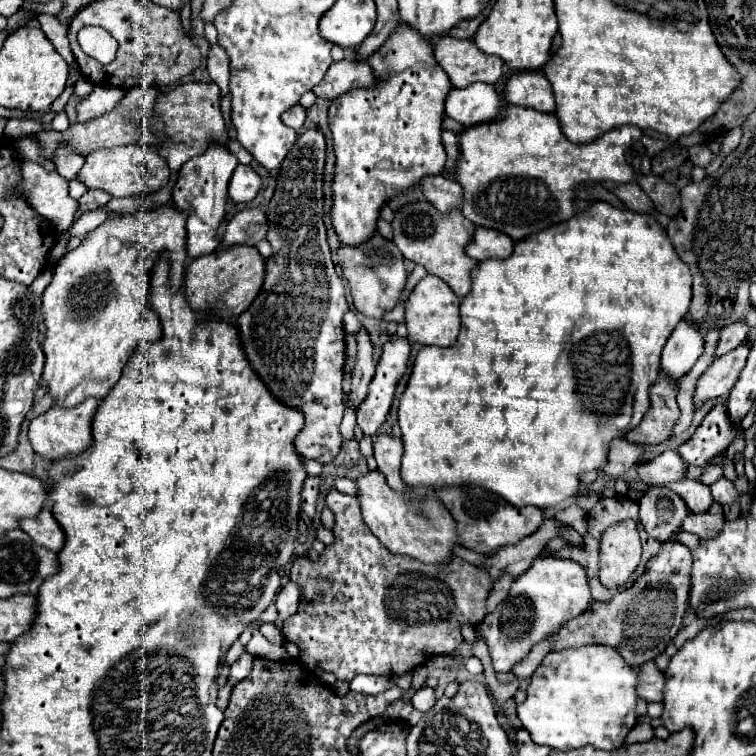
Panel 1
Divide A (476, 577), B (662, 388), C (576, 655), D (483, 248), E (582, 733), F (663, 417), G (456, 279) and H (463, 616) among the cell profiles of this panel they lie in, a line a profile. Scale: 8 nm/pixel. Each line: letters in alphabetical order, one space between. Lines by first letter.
A H
B F
C E
D
G

